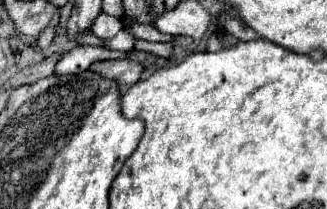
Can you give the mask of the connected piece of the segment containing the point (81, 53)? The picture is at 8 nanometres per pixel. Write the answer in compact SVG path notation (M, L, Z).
M76 46L64 56L60 56L54 74L80 74L84 72L94 60L116 60L128 58L128 52L116 52L100 46Z

